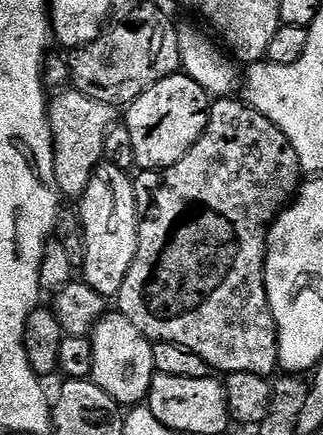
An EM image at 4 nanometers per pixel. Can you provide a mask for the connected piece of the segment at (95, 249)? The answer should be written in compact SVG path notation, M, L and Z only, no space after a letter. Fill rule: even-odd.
M109 163L96 167L92 183L80 199L80 228L84 242L84 280L107 299L117 298L120 287L134 262L138 246L138 200L127 170Z

